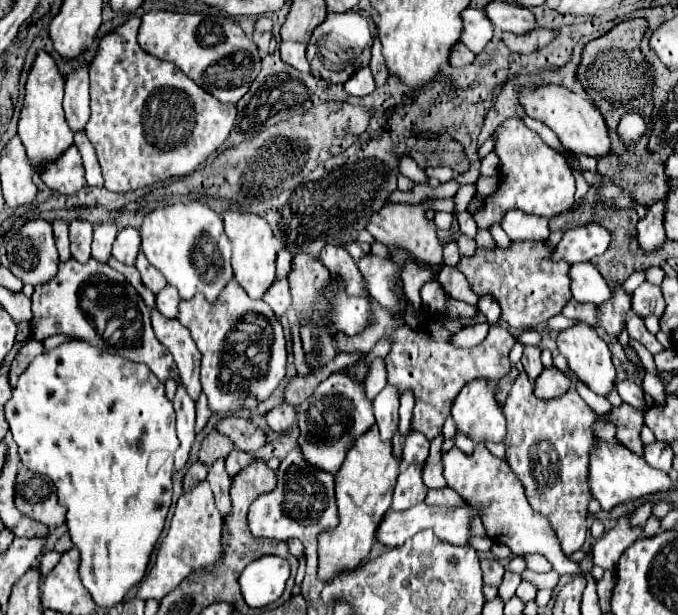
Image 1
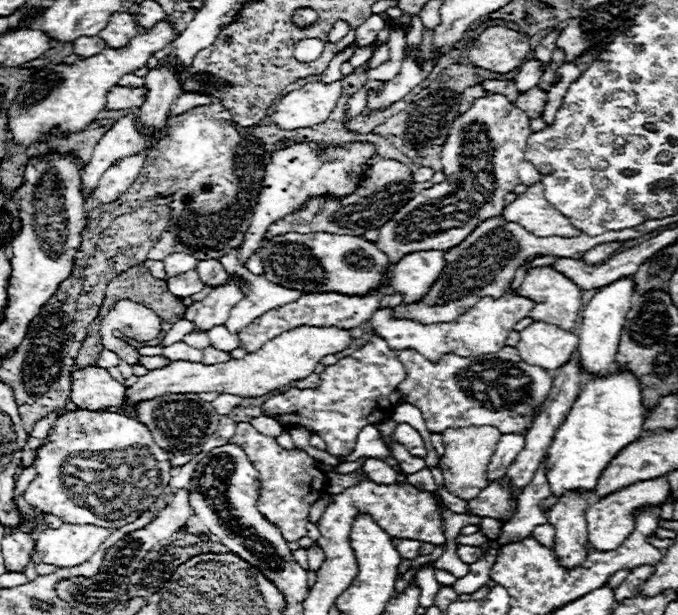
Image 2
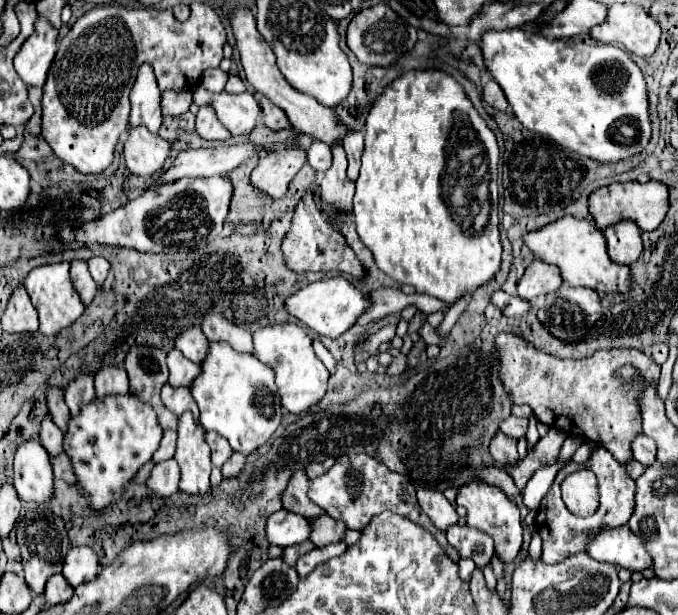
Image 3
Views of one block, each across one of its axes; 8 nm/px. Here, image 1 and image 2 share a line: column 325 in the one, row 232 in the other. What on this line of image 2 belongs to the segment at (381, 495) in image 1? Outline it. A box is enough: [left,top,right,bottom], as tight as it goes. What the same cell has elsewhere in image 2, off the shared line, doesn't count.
[502,182,580,236]

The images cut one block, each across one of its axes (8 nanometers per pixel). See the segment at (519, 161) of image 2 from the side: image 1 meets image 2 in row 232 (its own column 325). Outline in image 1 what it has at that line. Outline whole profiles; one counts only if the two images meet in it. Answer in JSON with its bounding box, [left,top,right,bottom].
[298,370,374,474]

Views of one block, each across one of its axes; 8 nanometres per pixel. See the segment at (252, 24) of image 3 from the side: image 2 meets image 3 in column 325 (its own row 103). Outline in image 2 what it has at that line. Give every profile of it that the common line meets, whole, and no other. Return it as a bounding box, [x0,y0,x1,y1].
[106,86,146,110]

